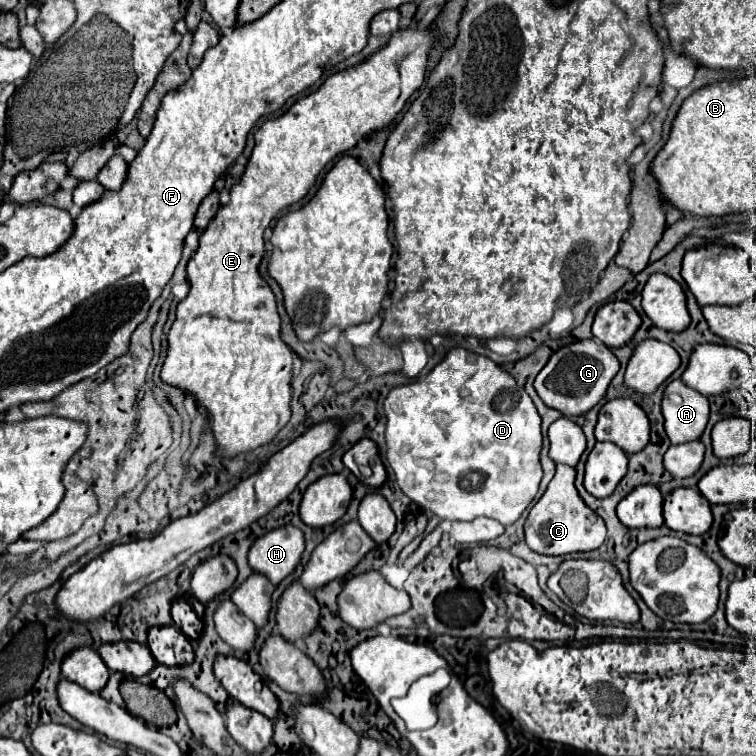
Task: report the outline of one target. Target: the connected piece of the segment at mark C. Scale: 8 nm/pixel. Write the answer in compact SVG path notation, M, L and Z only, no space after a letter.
M557 464L553 480L549 482L545 494L531 508L523 530L527 546L537 554L545 556L563 556L573 552L595 550L605 540L603 520L581 500L575 488L575 470L565 464Z

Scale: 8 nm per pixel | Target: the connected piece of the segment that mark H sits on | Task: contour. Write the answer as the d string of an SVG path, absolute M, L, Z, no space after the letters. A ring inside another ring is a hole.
M283 526L255 540L249 550L249 566L253 572L267 576L271 584L277 586L295 570L303 550L303 532L295 526Z

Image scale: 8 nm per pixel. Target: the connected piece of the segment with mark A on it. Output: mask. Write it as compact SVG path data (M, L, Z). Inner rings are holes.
M673 380L663 396L665 434L671 444L699 440L709 420L709 402L681 380Z

